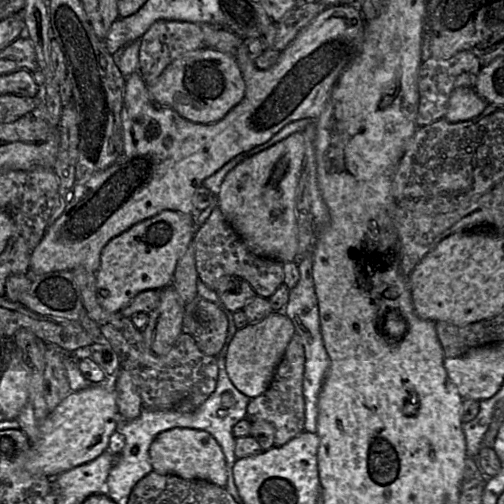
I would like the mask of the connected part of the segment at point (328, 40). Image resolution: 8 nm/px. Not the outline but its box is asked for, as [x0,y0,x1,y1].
[31,5,365,275]

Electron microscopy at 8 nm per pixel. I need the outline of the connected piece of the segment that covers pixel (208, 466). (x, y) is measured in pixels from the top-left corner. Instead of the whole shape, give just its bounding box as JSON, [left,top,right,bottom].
[149,428,227,487]

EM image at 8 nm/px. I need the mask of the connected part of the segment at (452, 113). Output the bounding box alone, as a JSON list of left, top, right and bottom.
[445,87,488,122]

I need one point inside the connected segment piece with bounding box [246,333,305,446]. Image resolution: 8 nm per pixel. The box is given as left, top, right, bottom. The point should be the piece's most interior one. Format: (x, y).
(282, 405)

